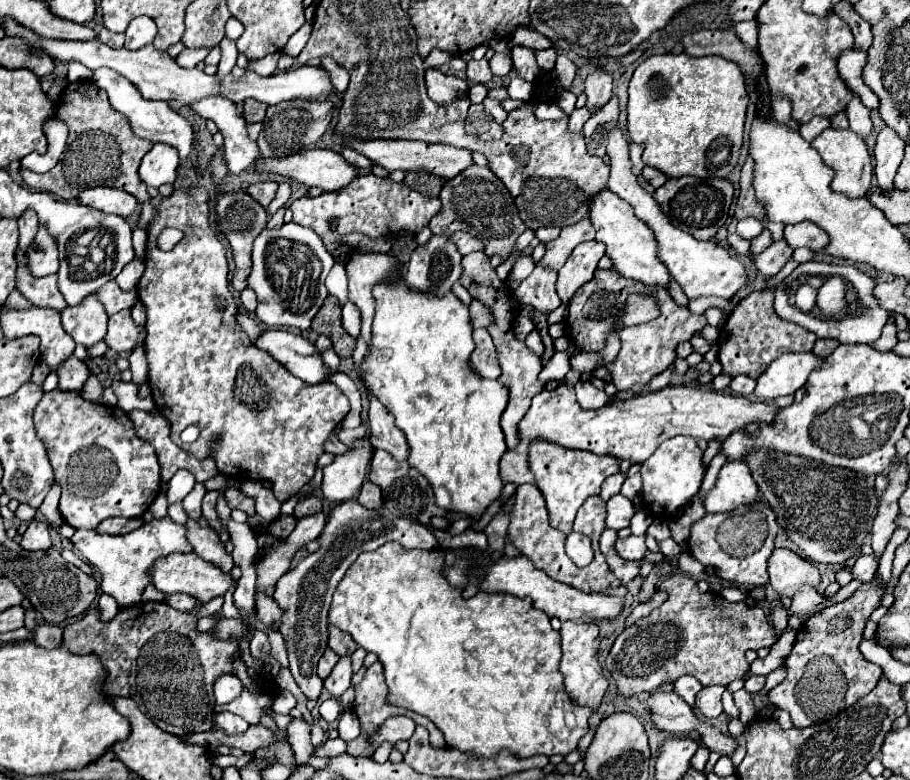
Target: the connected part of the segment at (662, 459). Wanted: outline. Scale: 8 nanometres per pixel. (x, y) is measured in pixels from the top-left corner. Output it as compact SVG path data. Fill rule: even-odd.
M671 437L665 443L661 443L659 449L643 463L641 497L653 515L669 519L693 499L693 495L699 491L703 475L705 475L703 451L697 447L695 439L693 437Z

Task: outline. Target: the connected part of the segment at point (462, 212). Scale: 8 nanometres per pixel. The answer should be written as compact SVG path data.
M469 167L463 171L463 175L447 181L441 189L441 211L431 219L429 229L433 235L451 235L455 231L465 231L473 237L477 237L483 243L483 251L487 257L499 255L501 261L513 259L513 269L511 269L511 279L521 283L525 281L531 271L535 269L535 261L531 255L523 255L517 247L515 241L517 237L527 229L525 223L519 217L517 205L507 191L507 187L497 179L497 175L489 167Z

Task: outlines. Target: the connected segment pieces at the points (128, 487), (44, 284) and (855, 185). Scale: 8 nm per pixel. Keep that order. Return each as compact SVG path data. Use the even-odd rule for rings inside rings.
M51 391L39 401L33 421L61 487L59 513L73 529L95 529L107 517L141 517L159 495L157 453L137 437L133 421L123 409L85 401L79 391Z
M17 253L15 289L19 289L37 307L51 307L59 311L67 305L57 289L57 277L33 277L33 273L27 269L27 255L23 253Z
M829 127L819 137L815 137L811 141L811 147L815 147L817 153L821 155L823 163L829 169L835 171L835 179L831 181L831 189L833 191L845 193L849 197L863 197L863 195L867 195L867 191L871 189L871 173L873 173L873 167L871 167L867 145L865 145L865 141L861 137L857 137L849 129L839 131L839 129Z

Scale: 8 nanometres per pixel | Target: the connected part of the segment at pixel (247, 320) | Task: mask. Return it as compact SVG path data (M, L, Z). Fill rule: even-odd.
M237 313L237 323L241 325L241 329L249 335L249 339L251 341L255 341L255 337L265 329L265 325L263 323L259 323L259 321L255 321L251 315L247 315L247 313Z

